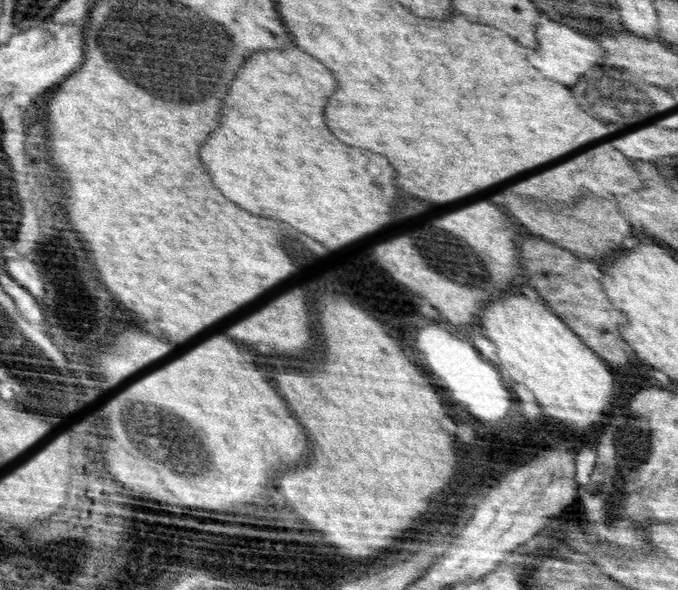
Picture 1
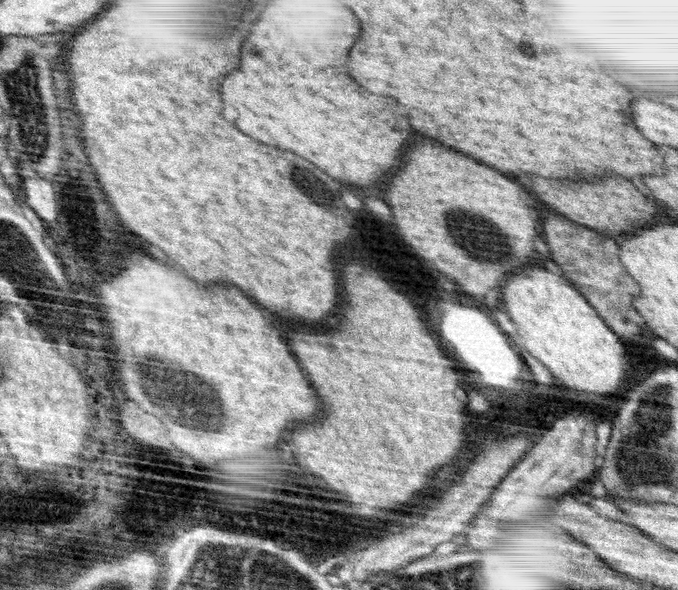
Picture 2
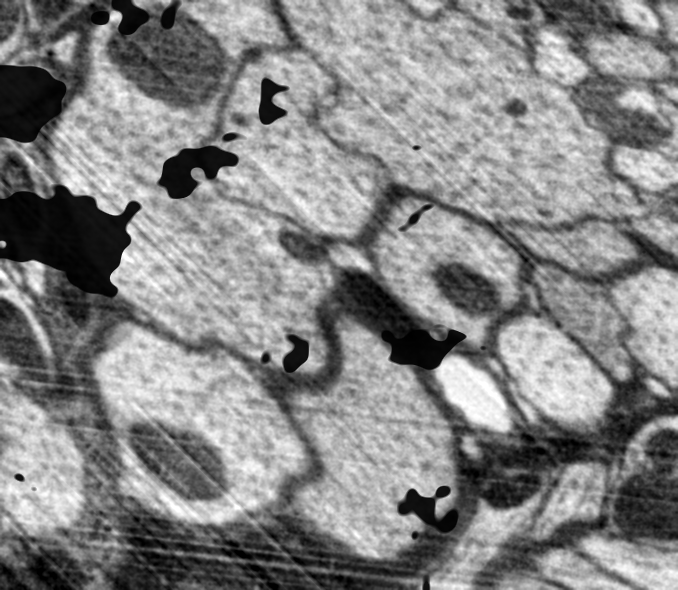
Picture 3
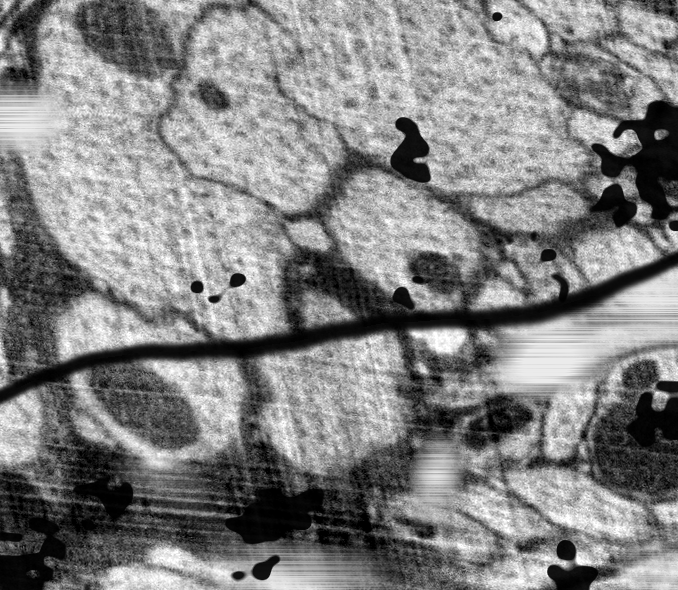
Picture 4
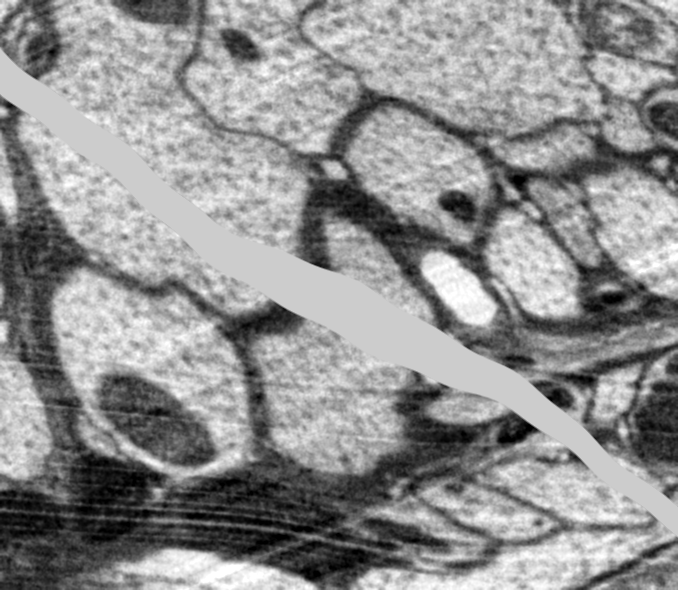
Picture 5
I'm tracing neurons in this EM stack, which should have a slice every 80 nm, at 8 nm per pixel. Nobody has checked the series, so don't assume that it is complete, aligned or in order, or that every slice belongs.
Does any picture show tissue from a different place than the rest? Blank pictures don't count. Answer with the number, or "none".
none

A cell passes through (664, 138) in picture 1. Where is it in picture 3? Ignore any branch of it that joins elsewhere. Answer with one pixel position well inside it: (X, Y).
(651, 170)

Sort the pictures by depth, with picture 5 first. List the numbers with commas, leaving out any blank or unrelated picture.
5, 4, 3, 2, 1

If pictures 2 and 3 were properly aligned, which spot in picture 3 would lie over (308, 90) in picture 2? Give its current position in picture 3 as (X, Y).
(298, 158)

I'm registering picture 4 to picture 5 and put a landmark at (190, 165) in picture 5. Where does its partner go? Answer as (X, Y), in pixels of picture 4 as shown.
(161, 209)

